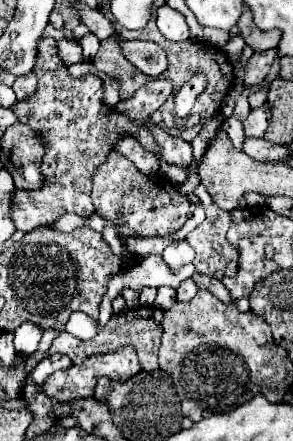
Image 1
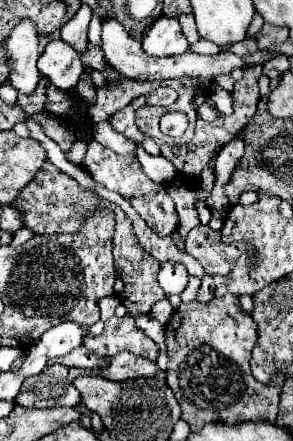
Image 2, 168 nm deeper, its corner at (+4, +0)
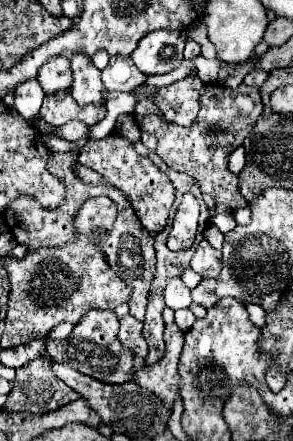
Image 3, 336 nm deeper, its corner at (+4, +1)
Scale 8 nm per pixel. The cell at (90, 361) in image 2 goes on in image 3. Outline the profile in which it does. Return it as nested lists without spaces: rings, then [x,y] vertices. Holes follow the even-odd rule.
[[[112,309],[88,311],[62,341],[48,341],[46,349],[52,361],[60,361],[84,375],[100,379],[104,383],[128,383],[134,381],[134,355],[118,341],[120,321]]]

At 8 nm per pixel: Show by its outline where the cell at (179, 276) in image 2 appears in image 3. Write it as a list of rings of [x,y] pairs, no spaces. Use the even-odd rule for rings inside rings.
[[[180,277],[172,279],[164,291],[164,299],[166,299],[166,305],[174,311],[178,309],[188,309],[192,305],[192,297],[190,297],[190,289],[182,283]]]

